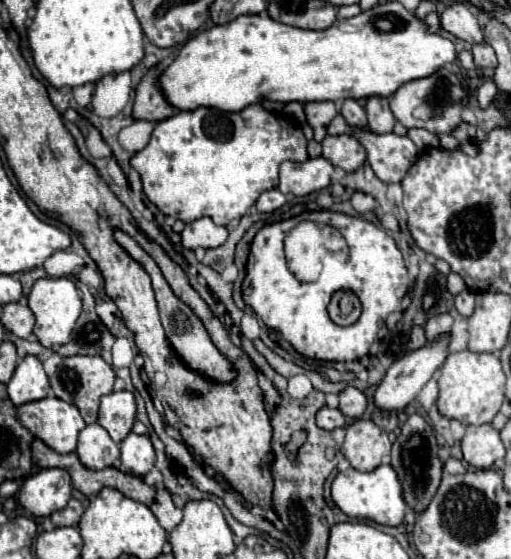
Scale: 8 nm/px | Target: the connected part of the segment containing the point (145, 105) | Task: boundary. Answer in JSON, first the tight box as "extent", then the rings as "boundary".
{"extent":[133,69,175,121],"boundary":[[[151,69],[137,87],[137,97],[133,105],[135,121],[163,121],[175,113],[175,109],[165,101],[159,85],[159,71]]]}

